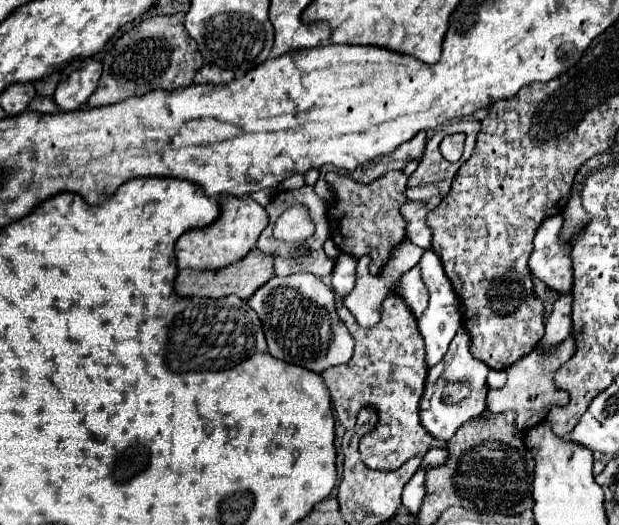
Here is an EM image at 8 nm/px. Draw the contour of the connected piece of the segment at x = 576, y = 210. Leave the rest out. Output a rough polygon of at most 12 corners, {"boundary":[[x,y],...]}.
{"boundary":[[571,188],[561,236],[569,242],[575,228],[589,222],[581,190]]}

